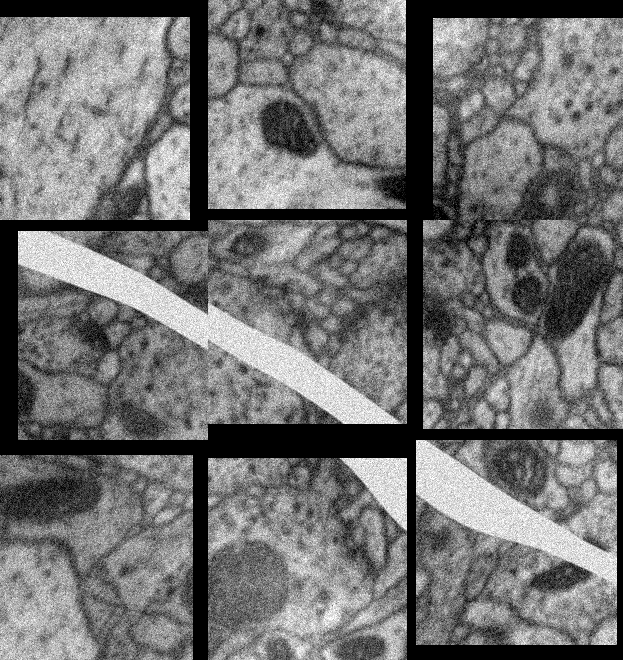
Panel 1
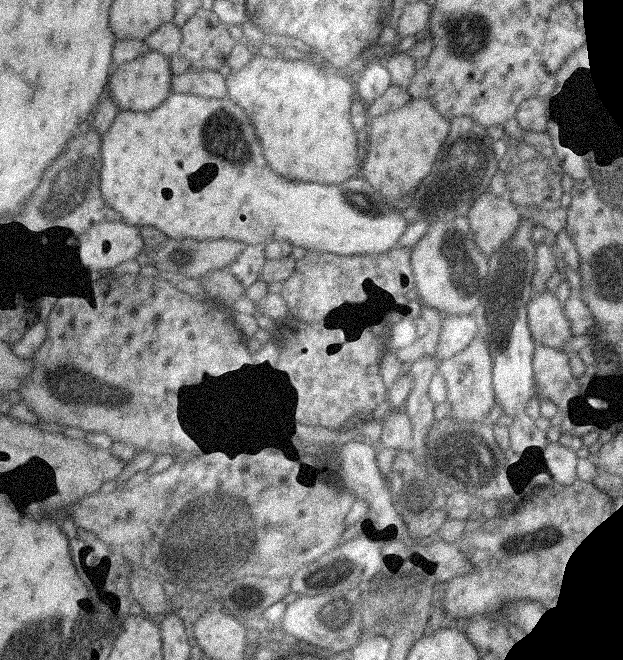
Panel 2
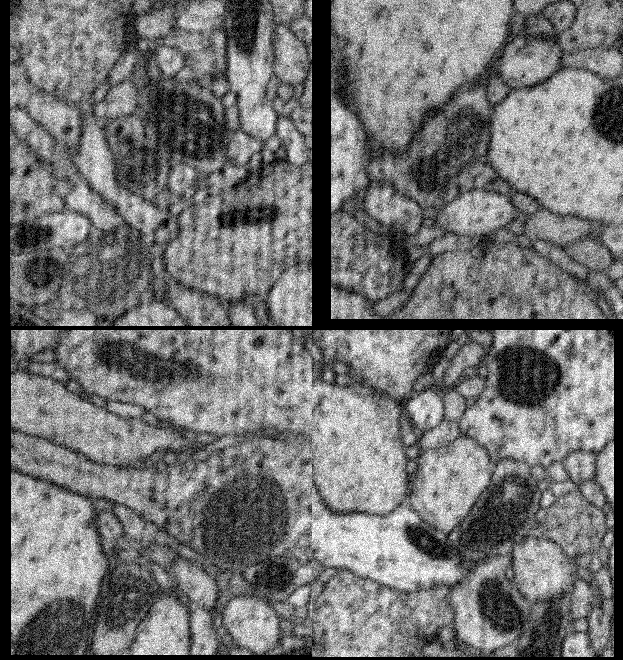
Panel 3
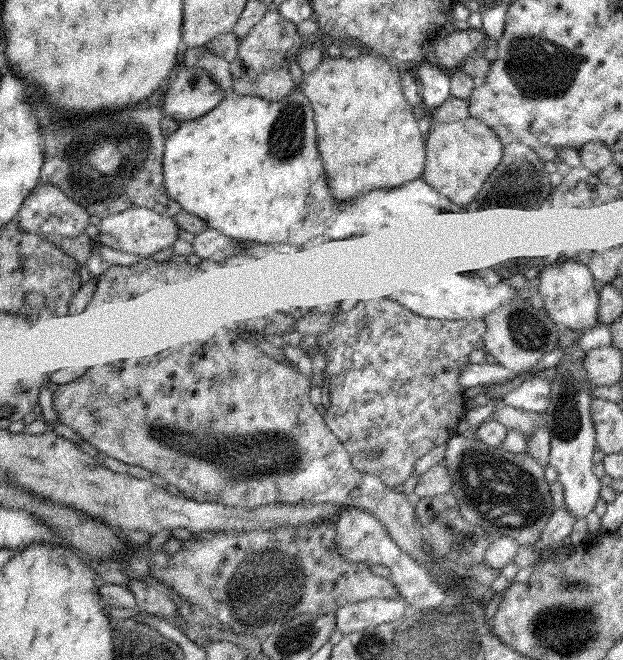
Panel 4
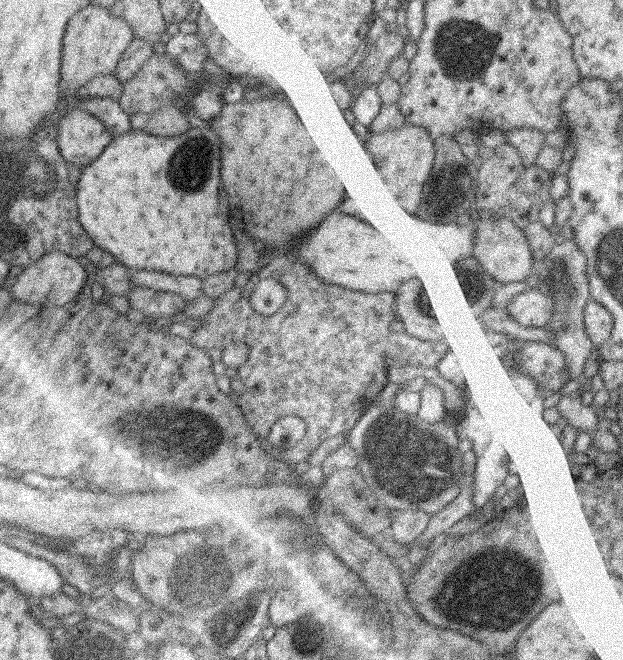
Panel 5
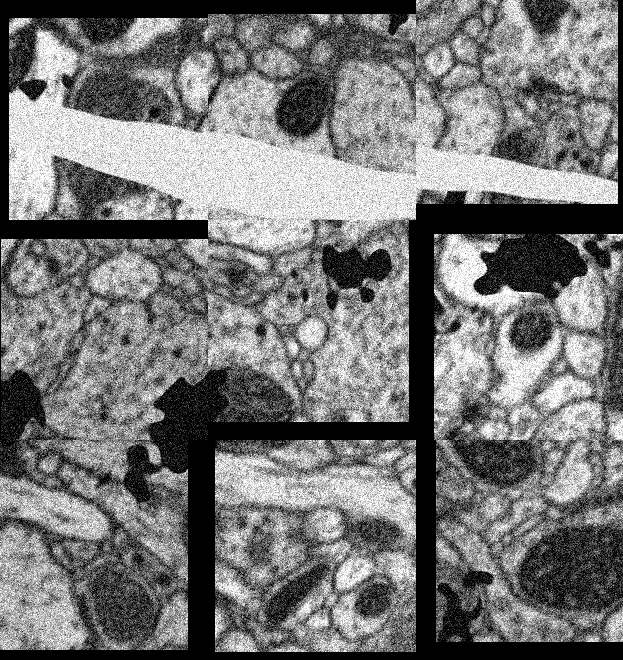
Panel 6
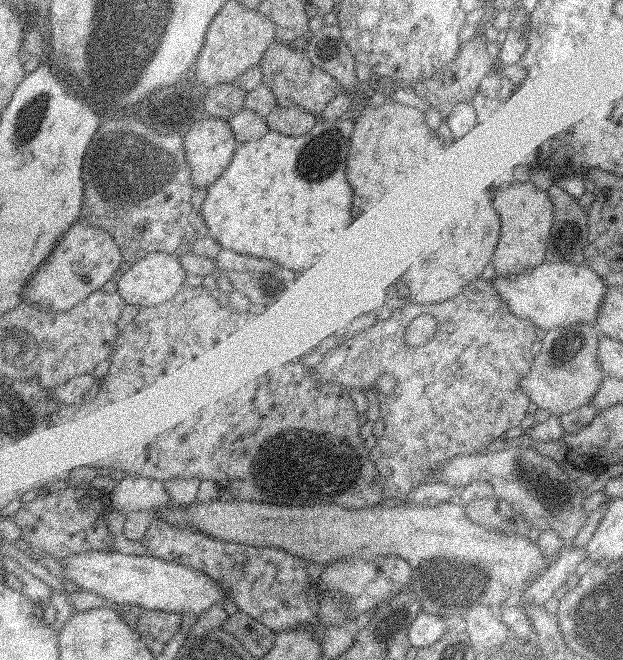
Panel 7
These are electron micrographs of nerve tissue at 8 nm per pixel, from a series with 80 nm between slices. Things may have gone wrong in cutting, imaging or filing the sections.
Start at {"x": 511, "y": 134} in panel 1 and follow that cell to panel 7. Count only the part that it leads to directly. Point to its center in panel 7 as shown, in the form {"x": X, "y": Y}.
{"x": 525, "y": 221}

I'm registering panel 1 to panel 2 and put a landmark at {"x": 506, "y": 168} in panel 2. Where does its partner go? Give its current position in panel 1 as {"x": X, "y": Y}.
{"x": 589, "y": 213}

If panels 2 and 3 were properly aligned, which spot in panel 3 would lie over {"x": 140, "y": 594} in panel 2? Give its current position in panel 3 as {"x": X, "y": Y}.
{"x": 169, "y": 570}

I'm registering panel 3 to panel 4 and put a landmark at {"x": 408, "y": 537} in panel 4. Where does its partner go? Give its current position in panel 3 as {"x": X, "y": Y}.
{"x": 81, "y": 157}

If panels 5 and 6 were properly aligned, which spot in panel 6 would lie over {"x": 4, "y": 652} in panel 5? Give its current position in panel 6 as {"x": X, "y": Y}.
{"x": 32, "y": 587}

